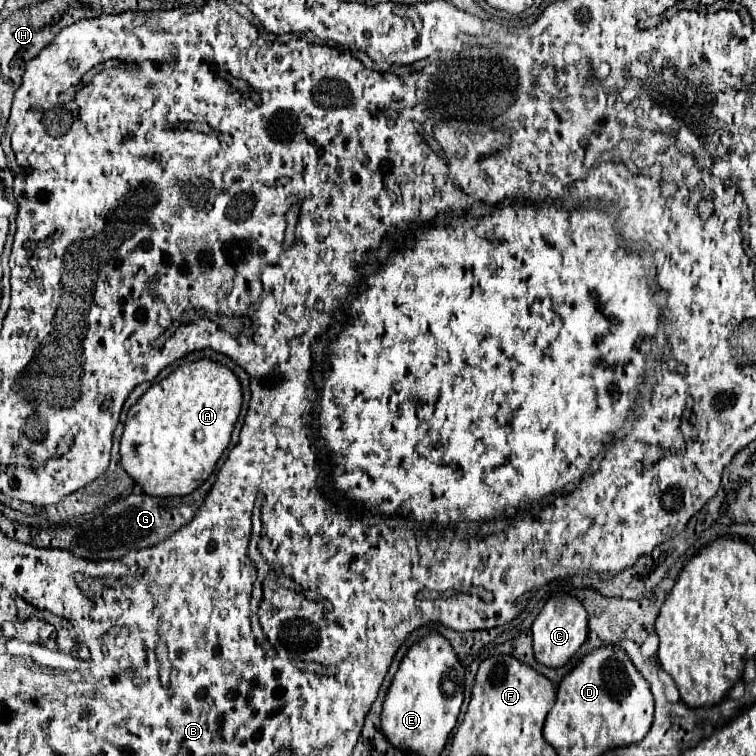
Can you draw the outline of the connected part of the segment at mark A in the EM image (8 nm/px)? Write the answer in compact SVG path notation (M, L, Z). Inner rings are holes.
M209 358L185 362L161 382L153 384L139 402L129 410L123 438L121 438L121 464L125 472L149 496L187 496L197 490L215 470L217 460L231 442L231 432L241 414L243 388L239 378L223 364Z

